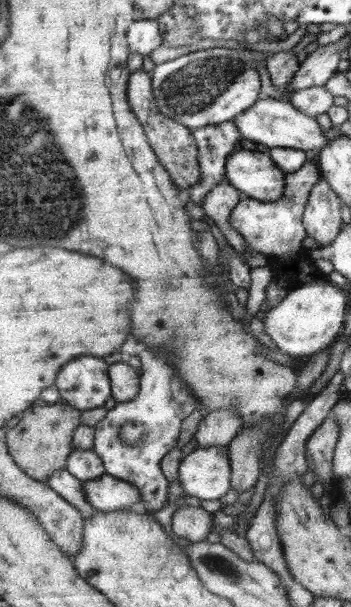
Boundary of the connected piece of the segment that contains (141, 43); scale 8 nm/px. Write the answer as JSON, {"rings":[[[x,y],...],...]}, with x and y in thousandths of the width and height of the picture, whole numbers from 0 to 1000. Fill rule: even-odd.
{"rings":[[[387,31],[362,54],[365,77],[376,87],[416,92],[464,69],[453,36],[427,31]]]}

